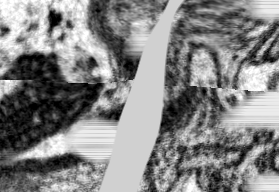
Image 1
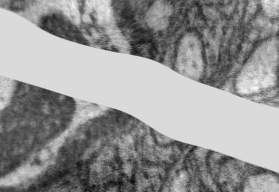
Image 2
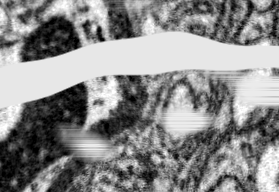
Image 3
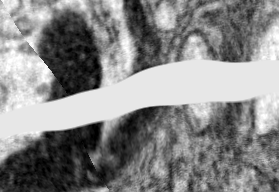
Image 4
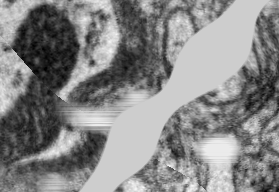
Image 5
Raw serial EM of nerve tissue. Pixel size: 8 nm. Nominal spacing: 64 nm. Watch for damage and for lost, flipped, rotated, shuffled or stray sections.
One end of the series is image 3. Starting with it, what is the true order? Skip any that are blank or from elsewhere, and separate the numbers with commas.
3, 4, 2, 5, 1

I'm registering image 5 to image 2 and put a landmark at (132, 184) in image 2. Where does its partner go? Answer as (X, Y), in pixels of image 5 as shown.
(171, 157)

